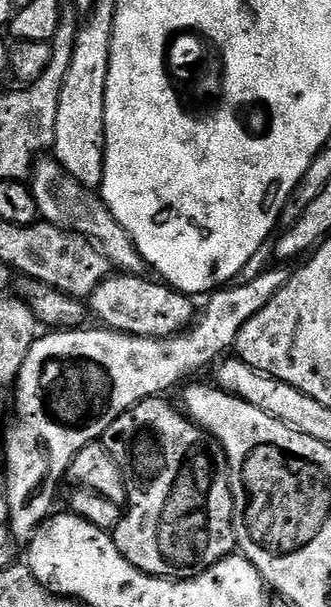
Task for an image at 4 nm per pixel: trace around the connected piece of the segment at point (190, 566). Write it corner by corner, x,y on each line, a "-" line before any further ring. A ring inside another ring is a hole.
163,397
141,401
132,411
126,411
121,418
113,421
109,429
105,429
102,442
113,445
115,458
129,472
130,494
139,498
126,508
125,521
120,522
113,533
117,549
138,571
178,581
195,579
236,550
235,506
227,455
223,448
202,427
192,423
176,404
175,408
167,401

